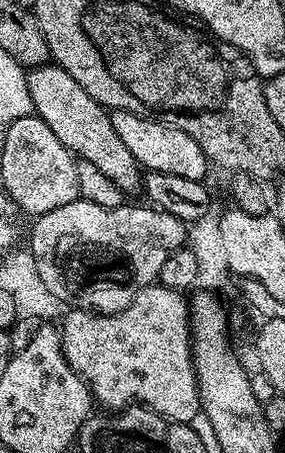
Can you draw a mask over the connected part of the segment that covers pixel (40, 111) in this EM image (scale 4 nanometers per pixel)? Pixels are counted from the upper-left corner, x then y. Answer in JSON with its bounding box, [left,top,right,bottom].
[27,64,142,196]

